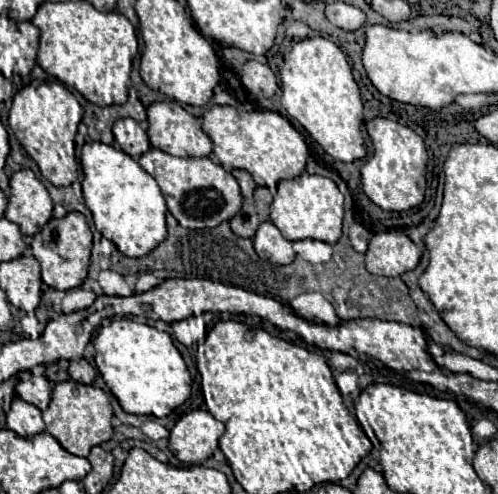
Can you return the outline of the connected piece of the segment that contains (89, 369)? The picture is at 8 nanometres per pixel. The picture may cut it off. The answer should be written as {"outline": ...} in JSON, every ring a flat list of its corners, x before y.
{"outline":[[78,359,78,361,70,361,70,367,68,367,68,373,74,381,78,383,86,383,90,385,94,381,94,367,86,361,86,359]]}

